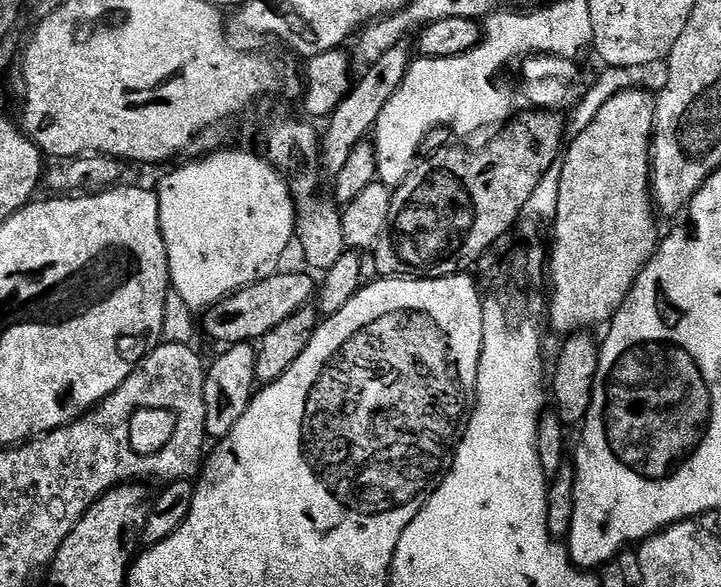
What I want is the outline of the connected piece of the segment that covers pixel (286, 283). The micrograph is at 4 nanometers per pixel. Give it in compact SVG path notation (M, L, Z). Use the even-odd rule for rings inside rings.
M311 271L284 272L254 282L250 286L232 292L226 299L213 304L205 311L204 330L214 340L223 345L246 344L258 342L274 326L290 318L298 309L305 307L318 292L318 280Z

